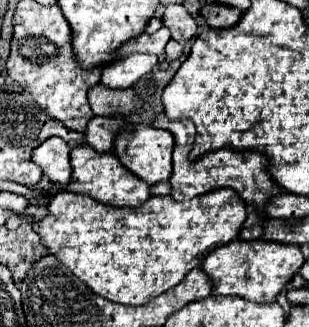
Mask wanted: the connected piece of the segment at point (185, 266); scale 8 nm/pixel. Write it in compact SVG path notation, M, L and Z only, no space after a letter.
M230 188L212 190L186 202L178 202L172 196L152 196L138 208L112 208L92 200L90 196L60 190L50 198L46 208L48 216L32 226L42 236L42 244L48 248L48 252L64 262L74 276L92 288L92 292L110 302L128 306L142 306L176 286L194 266L204 260L206 254L238 238L246 220L246 204L236 190Z

